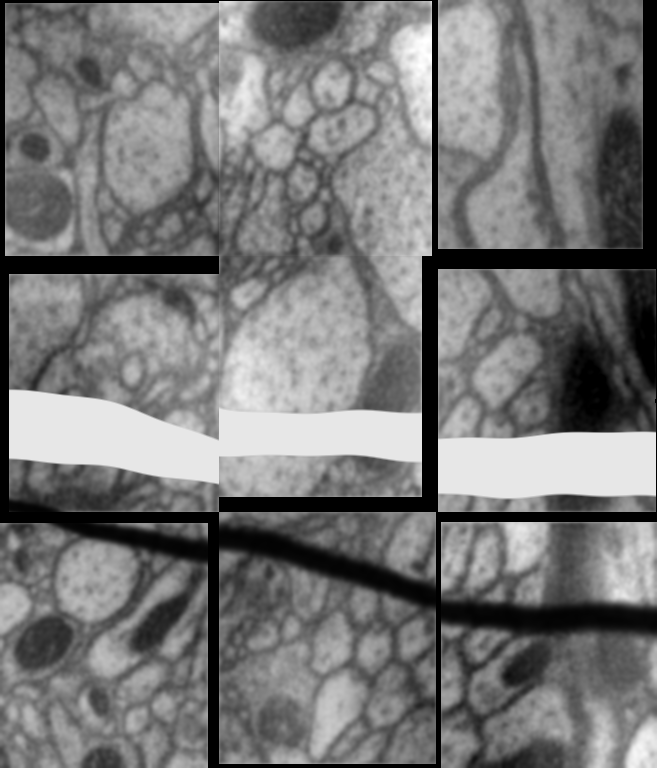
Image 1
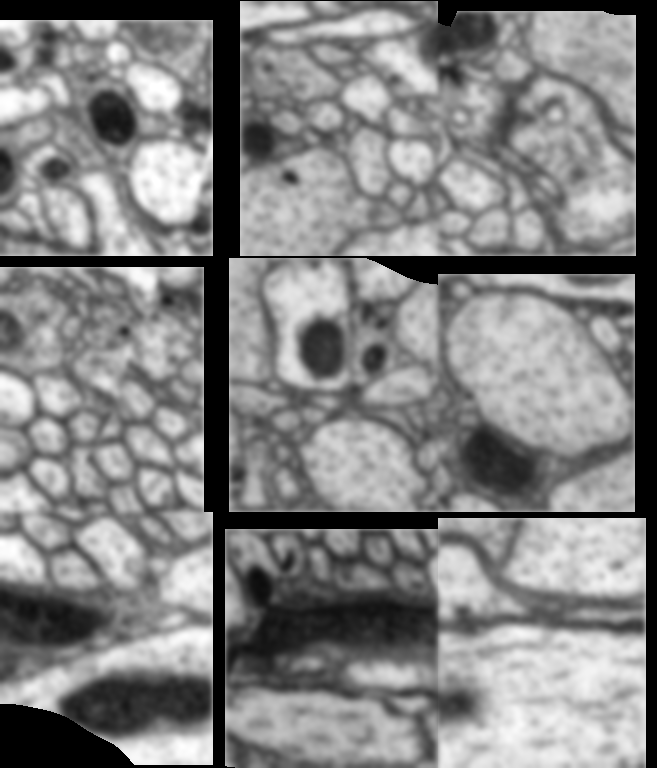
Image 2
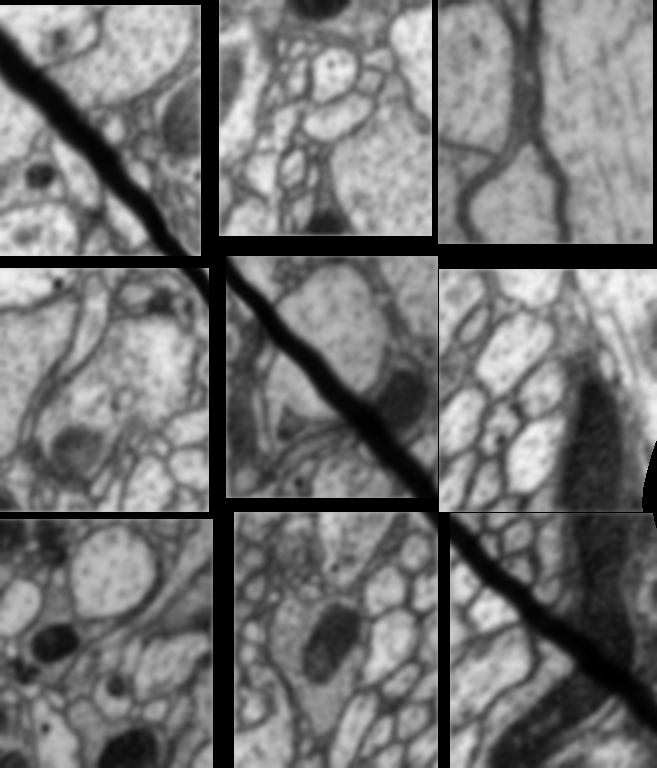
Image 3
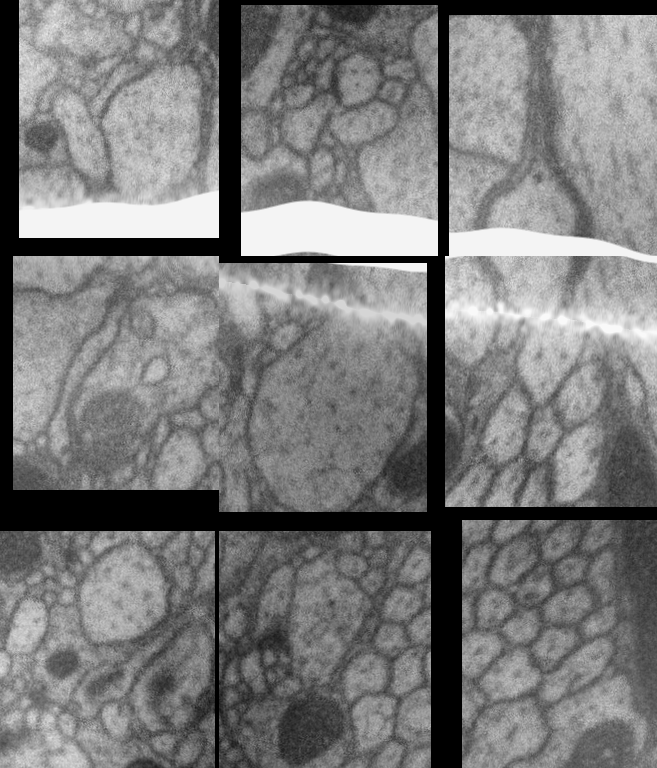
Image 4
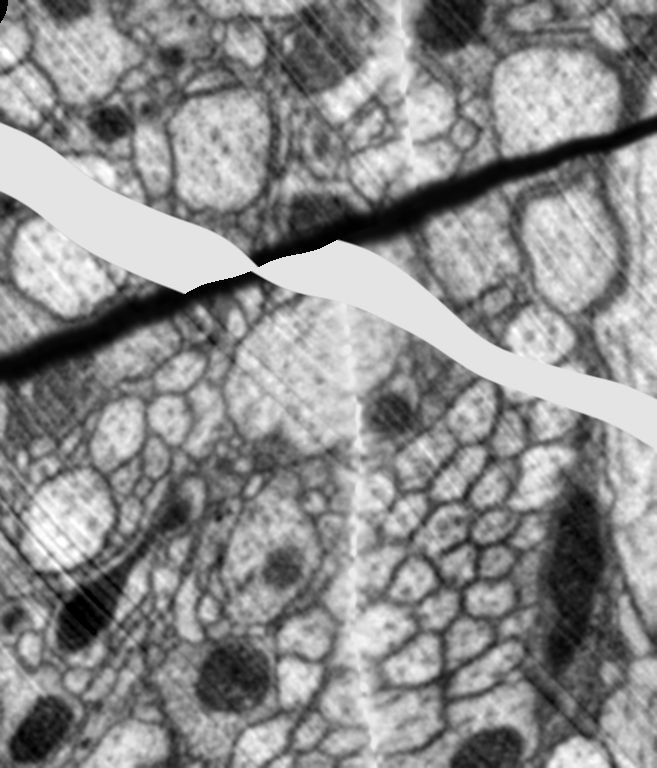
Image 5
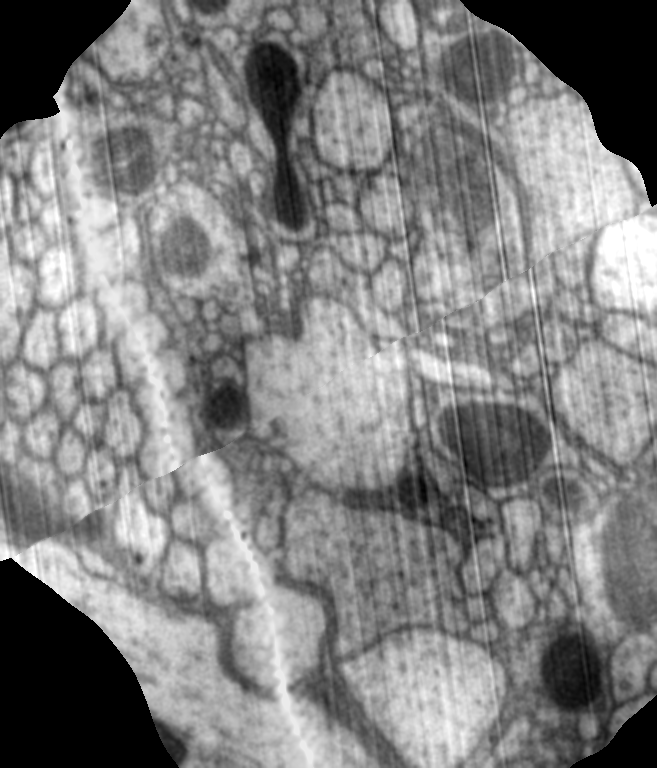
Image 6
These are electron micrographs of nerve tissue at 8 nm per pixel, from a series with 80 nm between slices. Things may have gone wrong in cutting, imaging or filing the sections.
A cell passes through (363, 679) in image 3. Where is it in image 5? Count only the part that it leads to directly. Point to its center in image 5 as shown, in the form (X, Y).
(297, 680)

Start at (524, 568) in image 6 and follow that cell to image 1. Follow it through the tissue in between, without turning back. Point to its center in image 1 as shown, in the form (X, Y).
(276, 149)

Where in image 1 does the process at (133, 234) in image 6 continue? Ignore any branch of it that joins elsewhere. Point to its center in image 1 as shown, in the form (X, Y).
(333, 644)

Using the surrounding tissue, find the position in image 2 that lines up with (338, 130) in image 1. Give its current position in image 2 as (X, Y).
(369, 156)

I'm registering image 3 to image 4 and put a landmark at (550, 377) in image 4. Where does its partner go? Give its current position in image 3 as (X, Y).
(519, 365)

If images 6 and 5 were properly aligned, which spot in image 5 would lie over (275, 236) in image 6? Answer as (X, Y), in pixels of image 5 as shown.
(214, 495)

